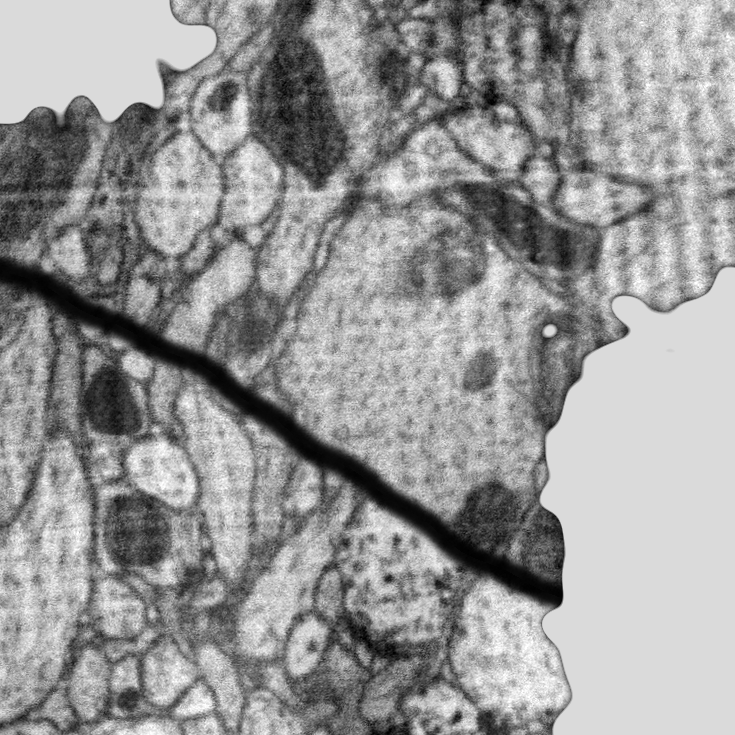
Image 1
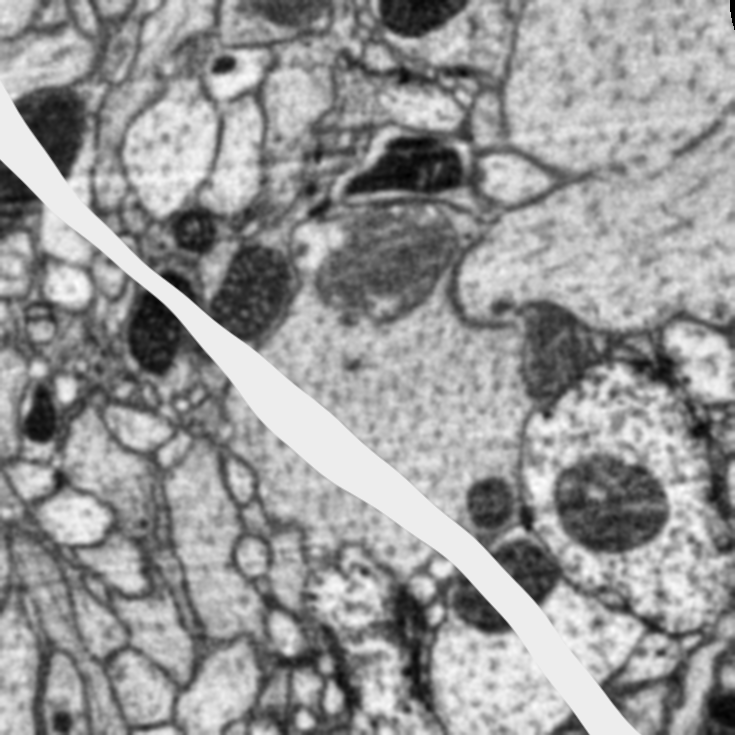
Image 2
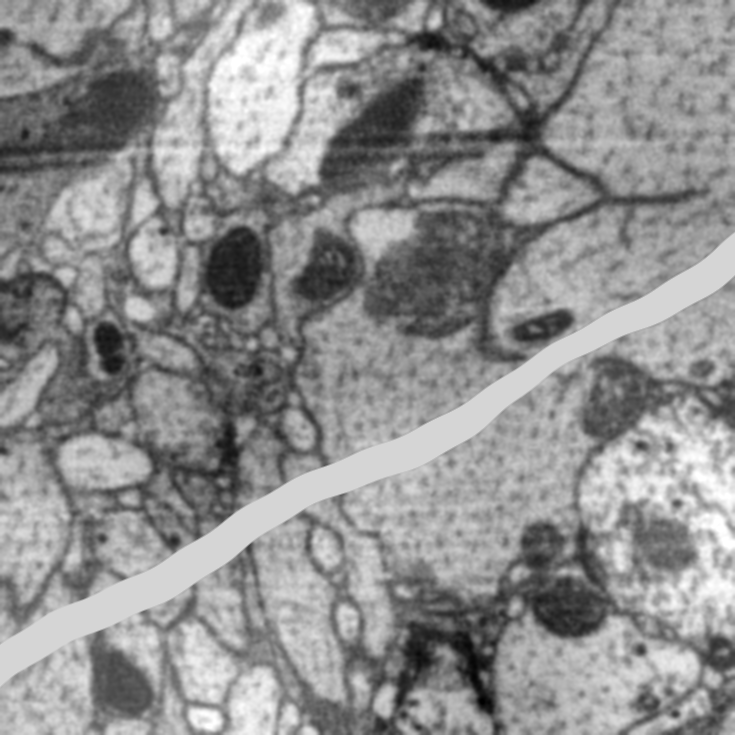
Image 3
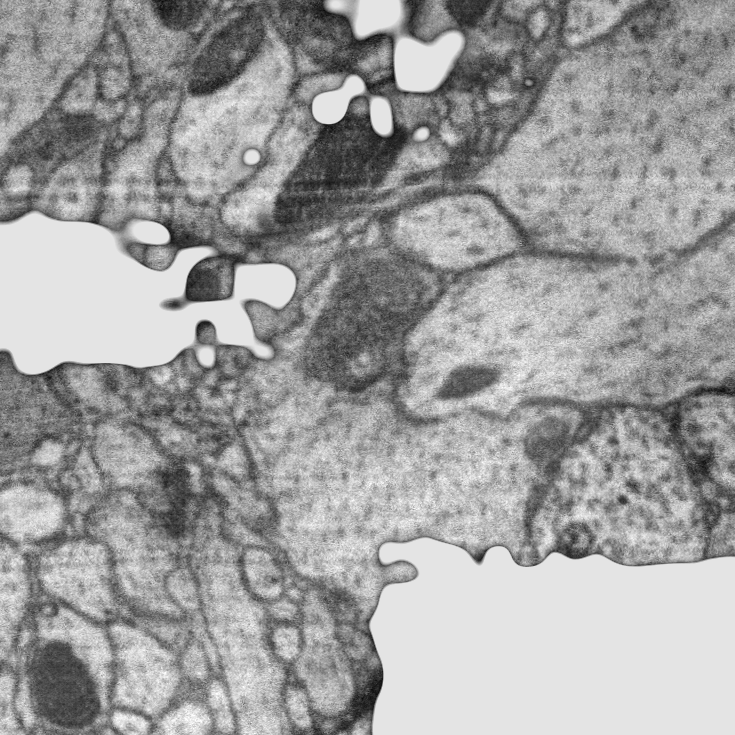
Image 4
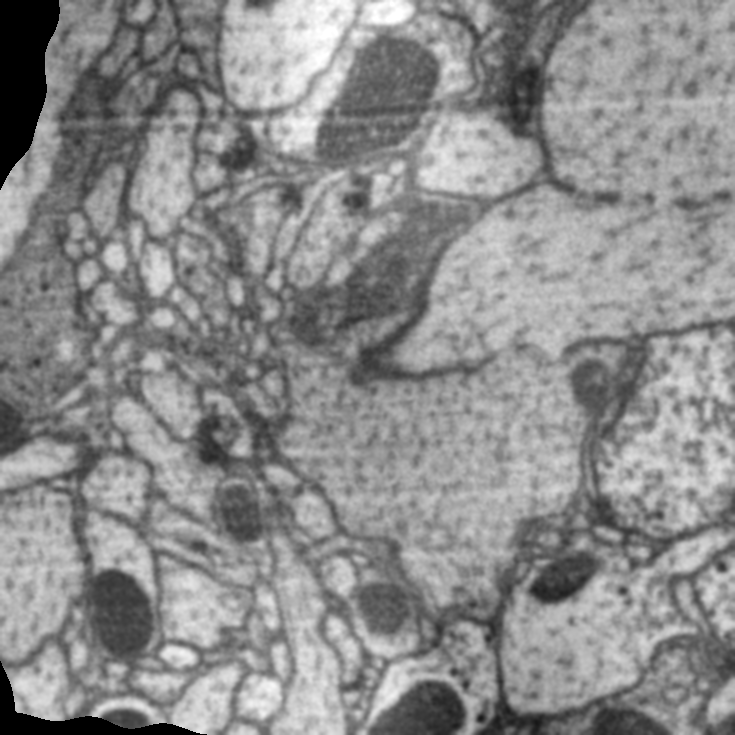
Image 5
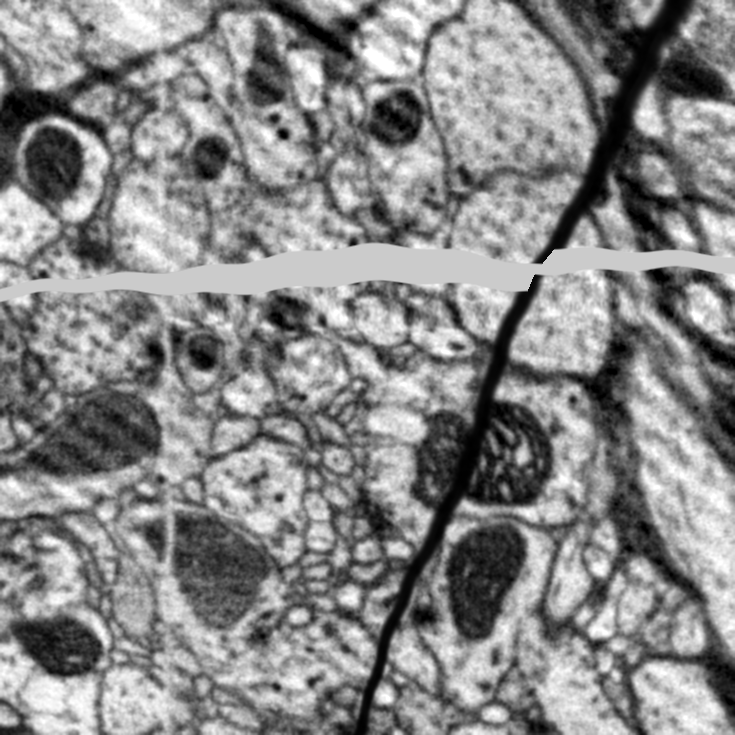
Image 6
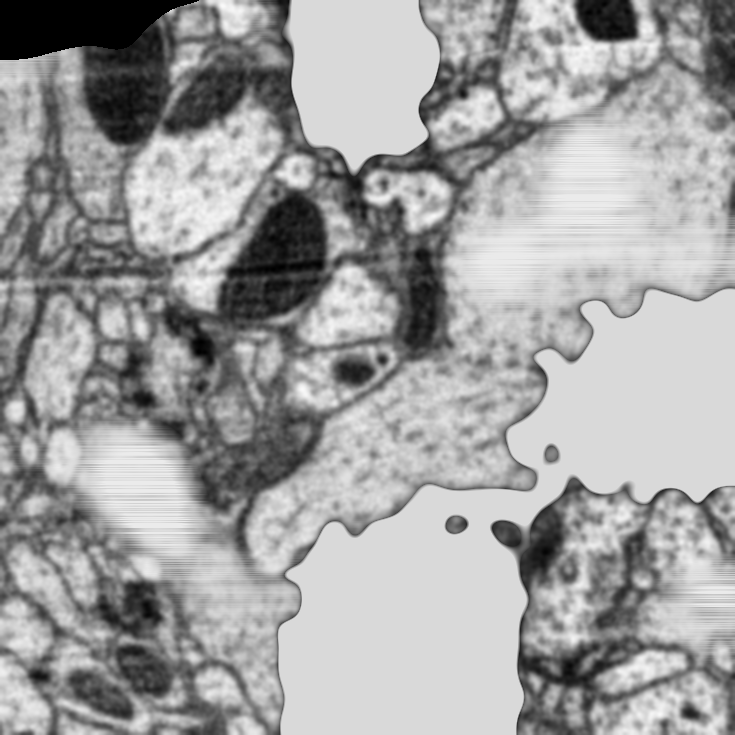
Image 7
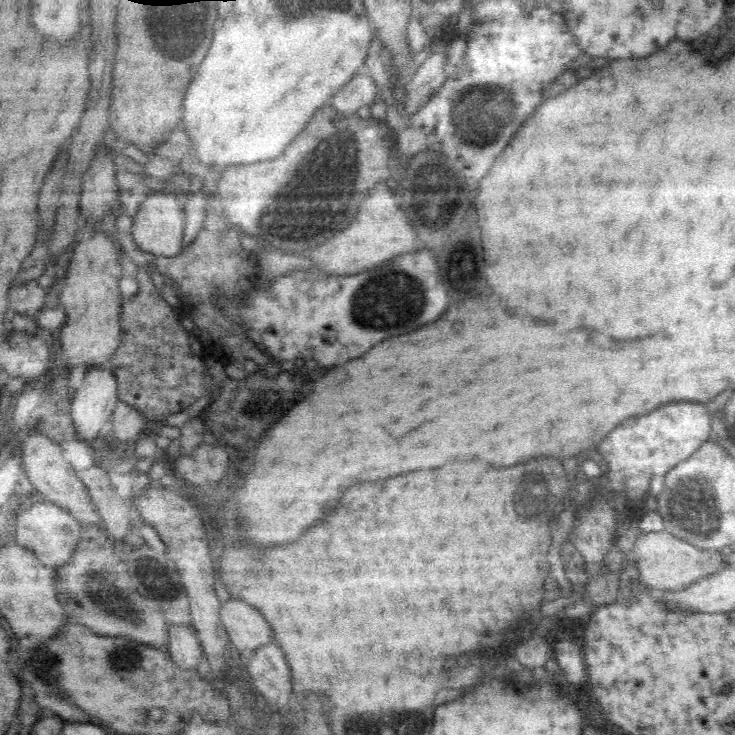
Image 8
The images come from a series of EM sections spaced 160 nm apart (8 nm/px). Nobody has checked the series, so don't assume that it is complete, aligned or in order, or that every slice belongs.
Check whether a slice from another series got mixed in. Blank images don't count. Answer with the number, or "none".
6

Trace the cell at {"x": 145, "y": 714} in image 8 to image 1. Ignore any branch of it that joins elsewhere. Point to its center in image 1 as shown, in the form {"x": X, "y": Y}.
{"x": 167, "y": 675}

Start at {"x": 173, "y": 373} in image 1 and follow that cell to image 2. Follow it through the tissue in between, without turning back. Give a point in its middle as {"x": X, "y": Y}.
{"x": 93, "y": 462}

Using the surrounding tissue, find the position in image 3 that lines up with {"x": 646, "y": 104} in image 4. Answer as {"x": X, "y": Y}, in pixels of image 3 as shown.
{"x": 688, "y": 70}

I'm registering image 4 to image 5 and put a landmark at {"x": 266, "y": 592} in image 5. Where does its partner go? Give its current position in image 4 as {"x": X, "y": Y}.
{"x": 208, "y": 666}

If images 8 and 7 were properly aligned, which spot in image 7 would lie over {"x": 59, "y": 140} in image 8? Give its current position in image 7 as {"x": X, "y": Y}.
{"x": 10, "y": 228}

